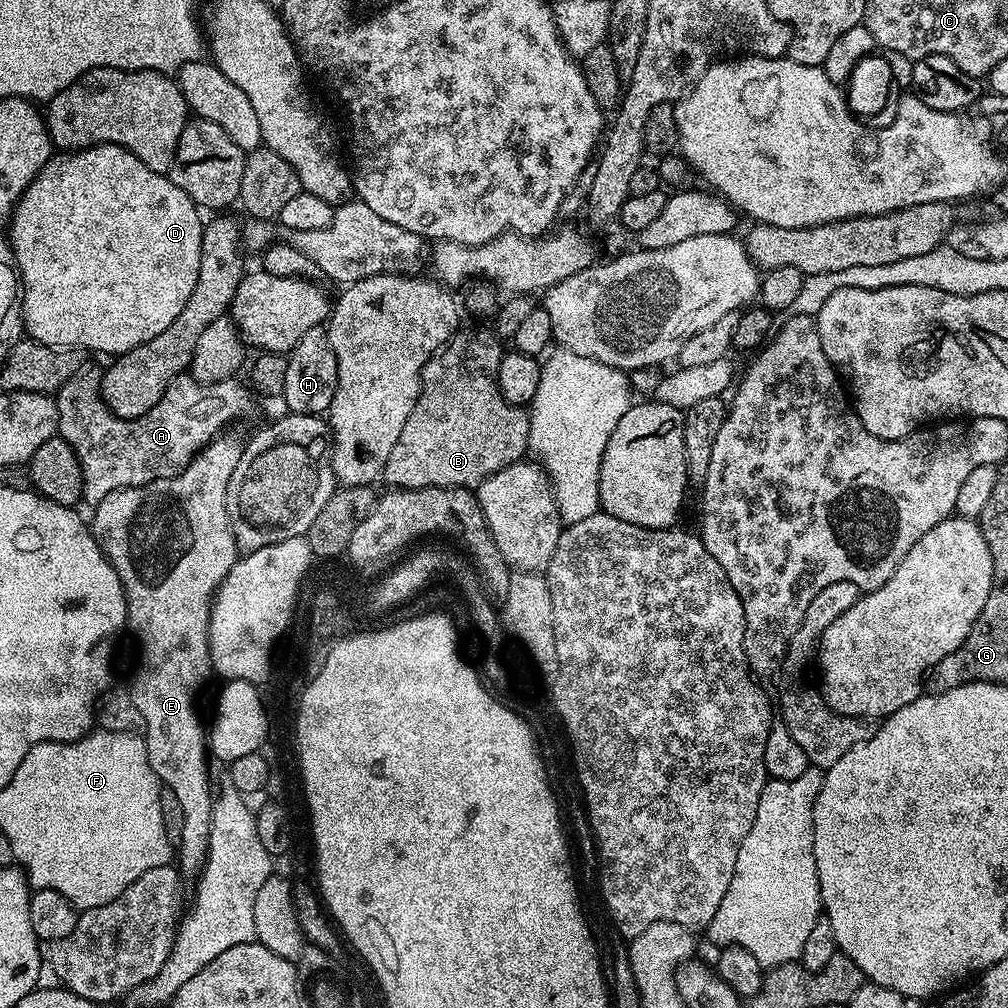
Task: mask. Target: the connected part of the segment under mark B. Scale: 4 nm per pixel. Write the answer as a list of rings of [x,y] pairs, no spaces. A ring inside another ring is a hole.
[[[480,328],[477,332],[457,331],[452,339],[440,349],[436,355],[431,356],[424,364],[420,372],[420,397],[410,414],[406,418],[406,426],[402,426],[402,434],[398,434],[398,442],[394,442],[394,450],[390,450],[390,458],[386,458],[386,466],[382,473],[383,483],[388,483],[392,488],[466,488],[475,490],[486,478],[490,478],[498,470],[502,470],[511,464],[521,463],[525,459],[524,452],[529,451],[528,439],[530,438],[530,418],[528,412],[519,404],[508,404],[506,398],[502,398],[498,386],[498,370],[504,357],[505,349],[500,348],[501,337],[495,331]]]

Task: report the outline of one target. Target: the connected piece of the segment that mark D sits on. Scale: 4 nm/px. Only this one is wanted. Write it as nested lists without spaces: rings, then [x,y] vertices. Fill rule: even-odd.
[[[95,144],[92,148],[81,148],[79,150],[60,150],[53,155],[52,159],[46,162],[46,166],[42,166],[42,170],[30,182],[30,186],[22,194],[22,198],[16,204],[16,209],[12,212],[10,223],[7,225],[7,239],[10,241],[12,250],[12,258],[18,269],[18,275],[22,285],[22,328],[31,339],[36,340],[39,344],[45,344],[51,348],[67,348],[69,350],[85,350],[89,348],[92,352],[109,352],[109,357],[115,358],[121,356],[123,352],[134,350],[140,344],[150,342],[150,338],[158,338],[158,334],[162,334],[162,330],[166,330],[166,326],[170,326],[170,322],[174,322],[174,318],[178,318],[178,314],[182,314],[182,306],[186,306],[190,294],[194,294],[194,282],[198,282],[198,270],[200,269],[200,259],[202,258],[202,230],[205,221],[200,220],[202,215],[201,209],[186,194],[186,190],[178,187],[173,180],[169,180],[163,172],[155,172],[150,170],[150,166],[146,166],[146,162],[139,160],[137,156],[130,150],[126,150],[117,144]]]

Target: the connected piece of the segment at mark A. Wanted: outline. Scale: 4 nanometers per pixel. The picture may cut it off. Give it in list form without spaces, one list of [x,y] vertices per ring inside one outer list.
[[[85,367],[76,373],[59,392],[55,393],[56,409],[58,410],[58,426],[56,431],[74,450],[78,462],[82,466],[82,500],[86,505],[95,506],[119,488],[142,486],[155,480],[170,480],[200,455],[207,444],[215,440],[225,431],[224,428],[231,420],[236,420],[248,408],[249,389],[239,384],[239,379],[219,380],[213,384],[205,384],[203,380],[196,380],[190,374],[175,376],[158,406],[154,406],[146,414],[138,418],[123,420],[118,418],[106,406],[100,393],[101,373]]]

